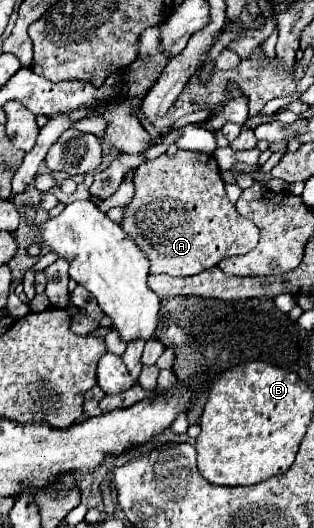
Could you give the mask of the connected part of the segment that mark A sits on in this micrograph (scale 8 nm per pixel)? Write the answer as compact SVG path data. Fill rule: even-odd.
M178 150L176 156L158 156L156 160L148 160L134 172L136 196L124 208L126 218L122 222L124 230L134 238L138 248L150 258L152 274L168 274L168 276L194 276L204 272L206 268L214 268L220 260L246 254L254 250L258 244L258 228L254 222L246 220L238 214L234 204L226 198L224 182L218 170L218 164L212 154Z

